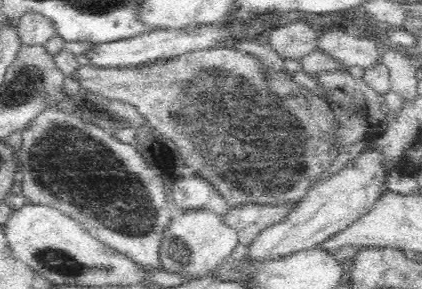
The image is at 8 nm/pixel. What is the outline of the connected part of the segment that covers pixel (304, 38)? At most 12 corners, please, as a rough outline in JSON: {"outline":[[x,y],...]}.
{"outline":[[305,22],[284,24],[269,44],[283,60],[317,50],[319,32]]}

